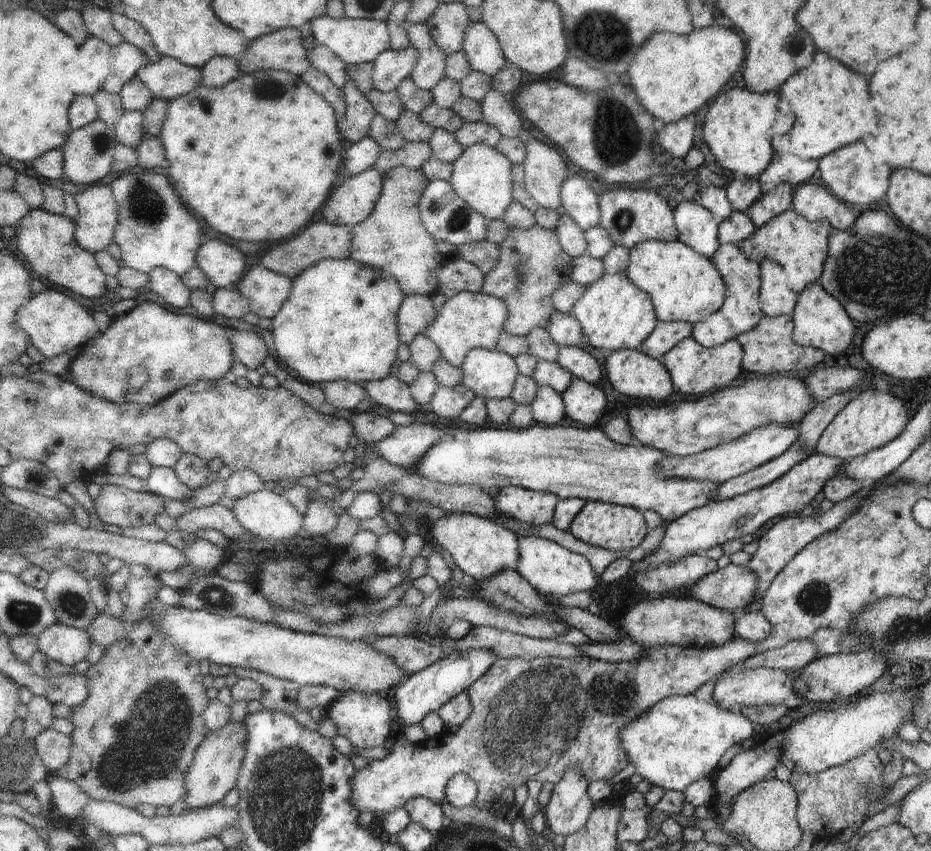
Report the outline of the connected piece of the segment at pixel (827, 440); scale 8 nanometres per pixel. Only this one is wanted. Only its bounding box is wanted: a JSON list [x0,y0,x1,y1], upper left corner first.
[816,388,910,460]

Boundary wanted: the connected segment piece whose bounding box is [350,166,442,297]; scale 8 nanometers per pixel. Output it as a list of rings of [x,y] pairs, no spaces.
[[[397,166],[387,170],[383,174],[383,190],[380,191],[379,200],[371,215],[351,227],[351,232],[354,235],[351,238],[350,256],[365,265],[381,268],[385,273],[395,276],[405,295],[426,295],[430,297],[436,293],[436,286],[438,286],[436,274],[442,266],[442,256],[436,250],[436,240],[425,229],[418,209],[420,197],[428,183],[429,180],[420,169]]]

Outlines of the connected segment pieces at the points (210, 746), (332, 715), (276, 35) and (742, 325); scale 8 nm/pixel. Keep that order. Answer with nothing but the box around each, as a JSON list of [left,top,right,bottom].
[[184,723,249,809],[324,691,392,748],[238,28,311,77],[691,243,764,348]]

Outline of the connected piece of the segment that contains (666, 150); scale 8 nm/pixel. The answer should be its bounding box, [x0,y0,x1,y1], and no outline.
[656,116,696,157]

